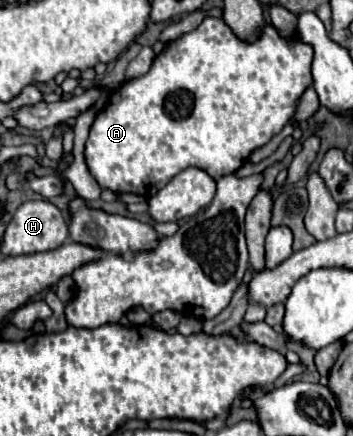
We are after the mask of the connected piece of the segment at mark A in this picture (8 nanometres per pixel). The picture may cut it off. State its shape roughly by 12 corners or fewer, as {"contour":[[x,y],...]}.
{"contour":[[216,17],[96,115],[102,189],[234,173],[312,85],[310,45]]}

